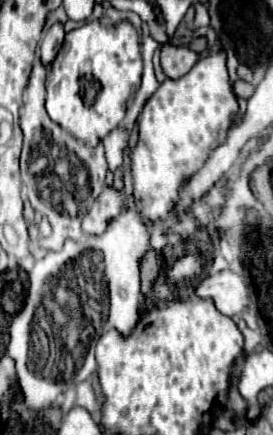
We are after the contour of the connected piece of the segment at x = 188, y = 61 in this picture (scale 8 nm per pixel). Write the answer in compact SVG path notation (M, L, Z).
M163 45L161 51L161 67L169 79L183 77L197 61L197 55L189 47L173 47Z

